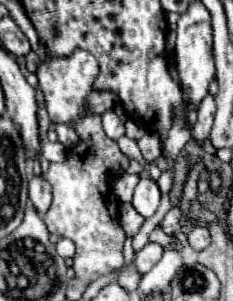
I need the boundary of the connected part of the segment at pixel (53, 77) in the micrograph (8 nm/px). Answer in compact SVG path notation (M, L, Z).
M75 48L69 56L47 54L37 68L39 88L45 94L51 122L71 124L79 136L79 142L69 148L71 156L67 156L63 162L51 164L43 178L53 190L53 204L45 214L47 230L75 242L77 252L73 256L73 270L75 276L85 284L123 268L125 242L125 232L117 220L119 198L113 194L111 182L115 170L127 170L129 158L119 150L115 140L107 138L101 128L101 116L87 114L87 98L95 90L93 82L97 76L97 58L81 48Z

